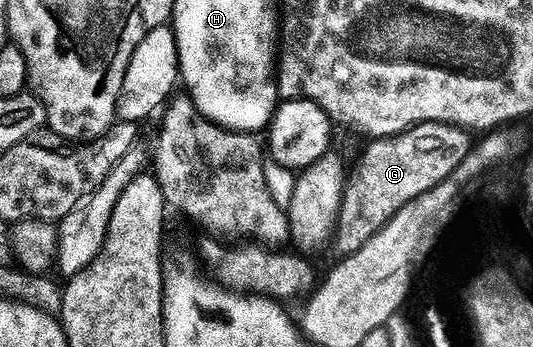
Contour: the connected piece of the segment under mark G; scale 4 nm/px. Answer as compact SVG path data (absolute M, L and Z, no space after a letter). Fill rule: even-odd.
M420 124L417 128L402 132L400 136L374 139L370 143L373 145L366 150L361 165L354 172L352 169L345 186L341 216L337 219L338 228L335 232L335 244L341 247L340 255L342 257L355 255L358 247L364 246L371 241L373 235L387 227L403 206L446 183L456 173L461 163L471 156L469 136L470 133L466 129L454 128L452 124Z

